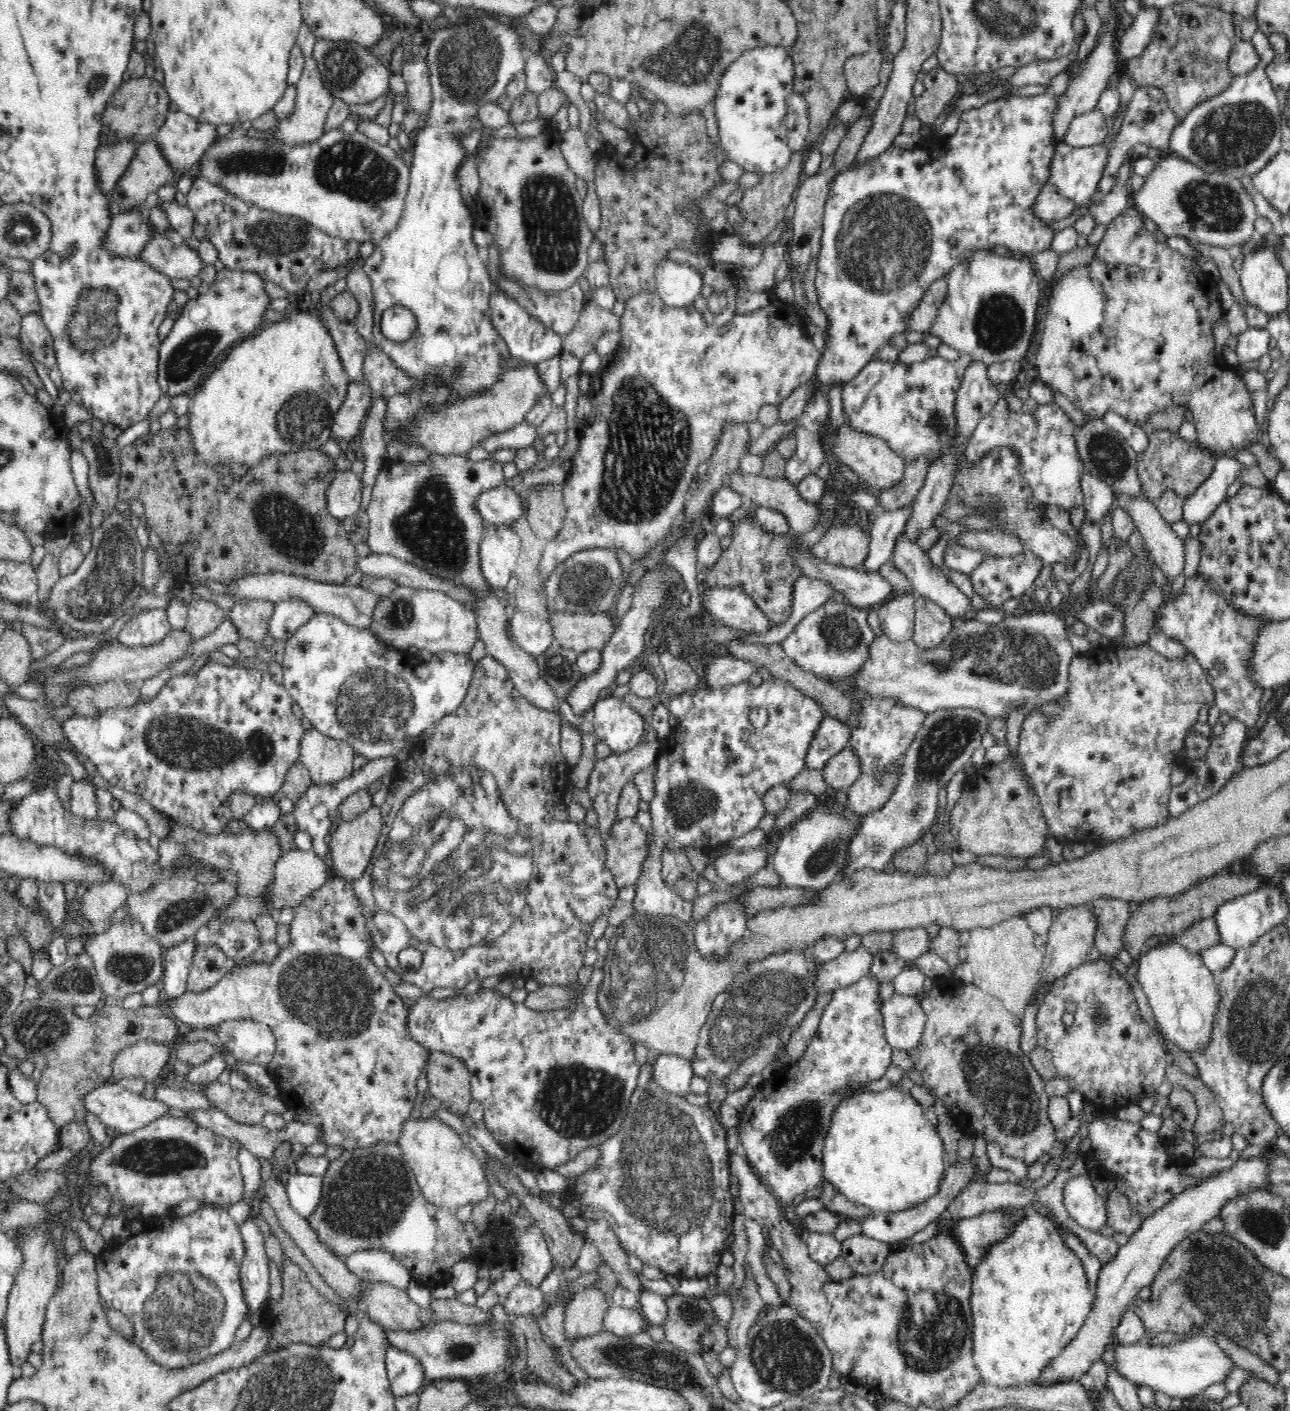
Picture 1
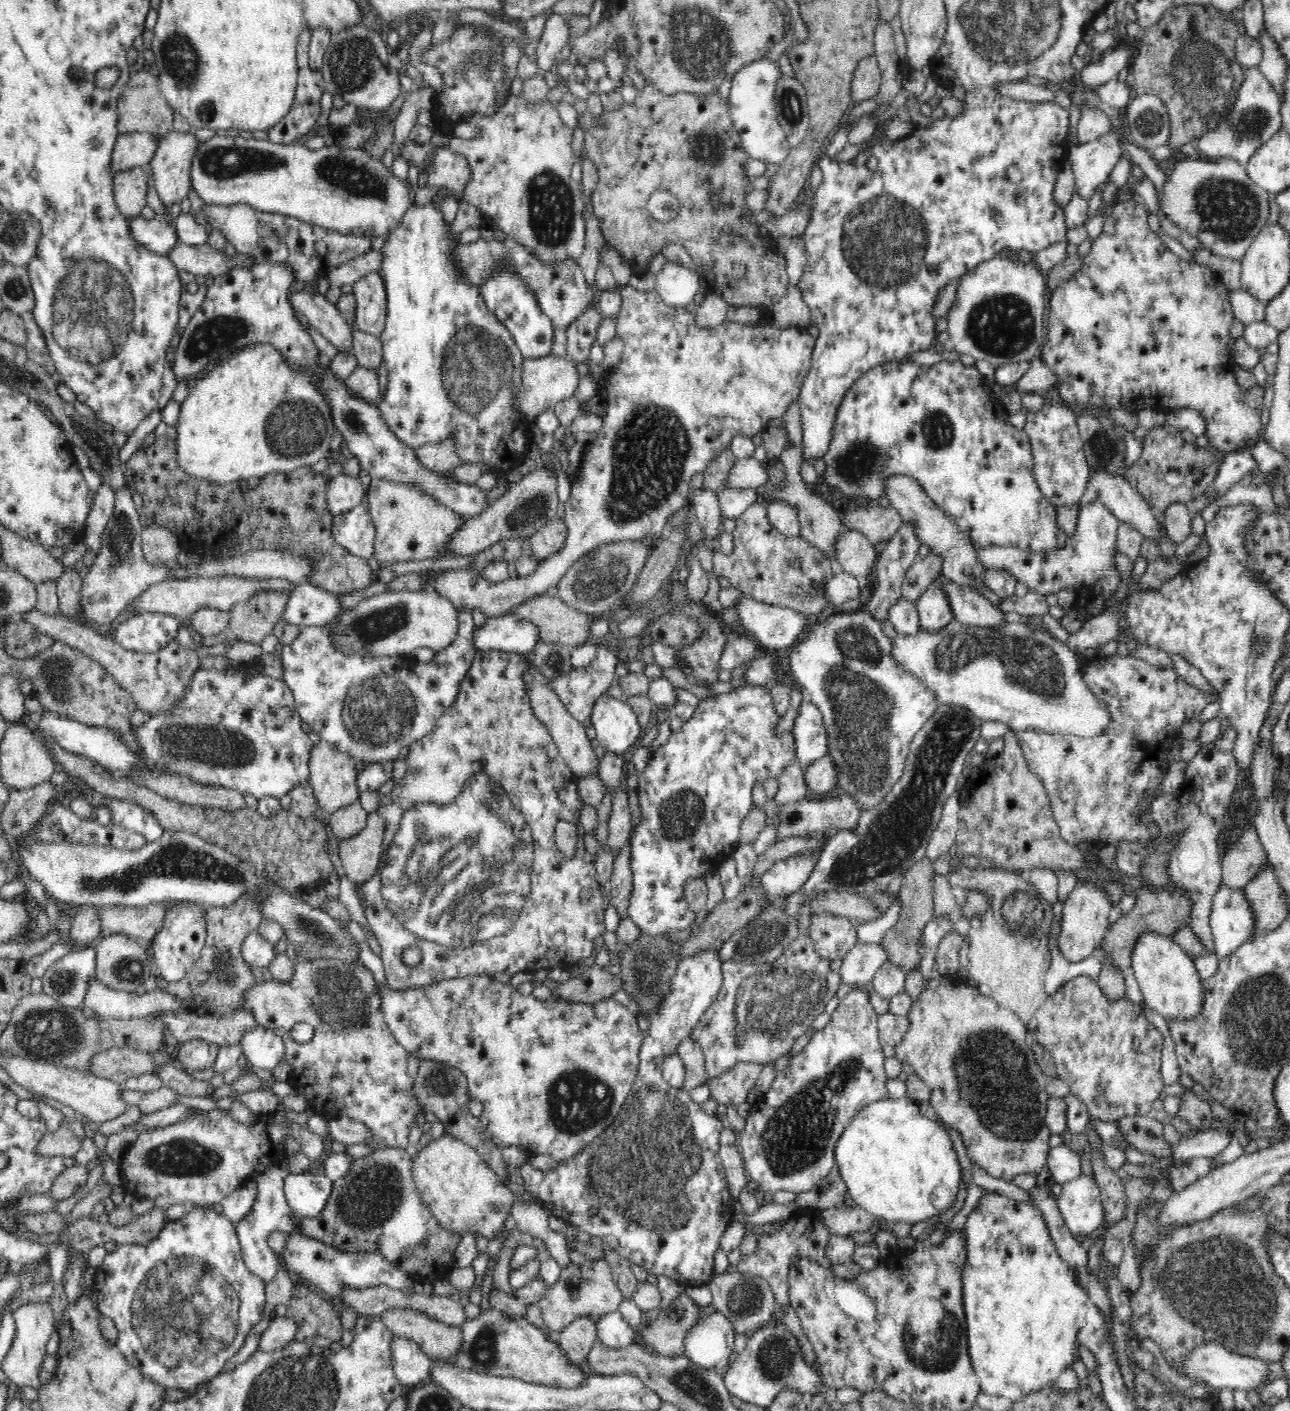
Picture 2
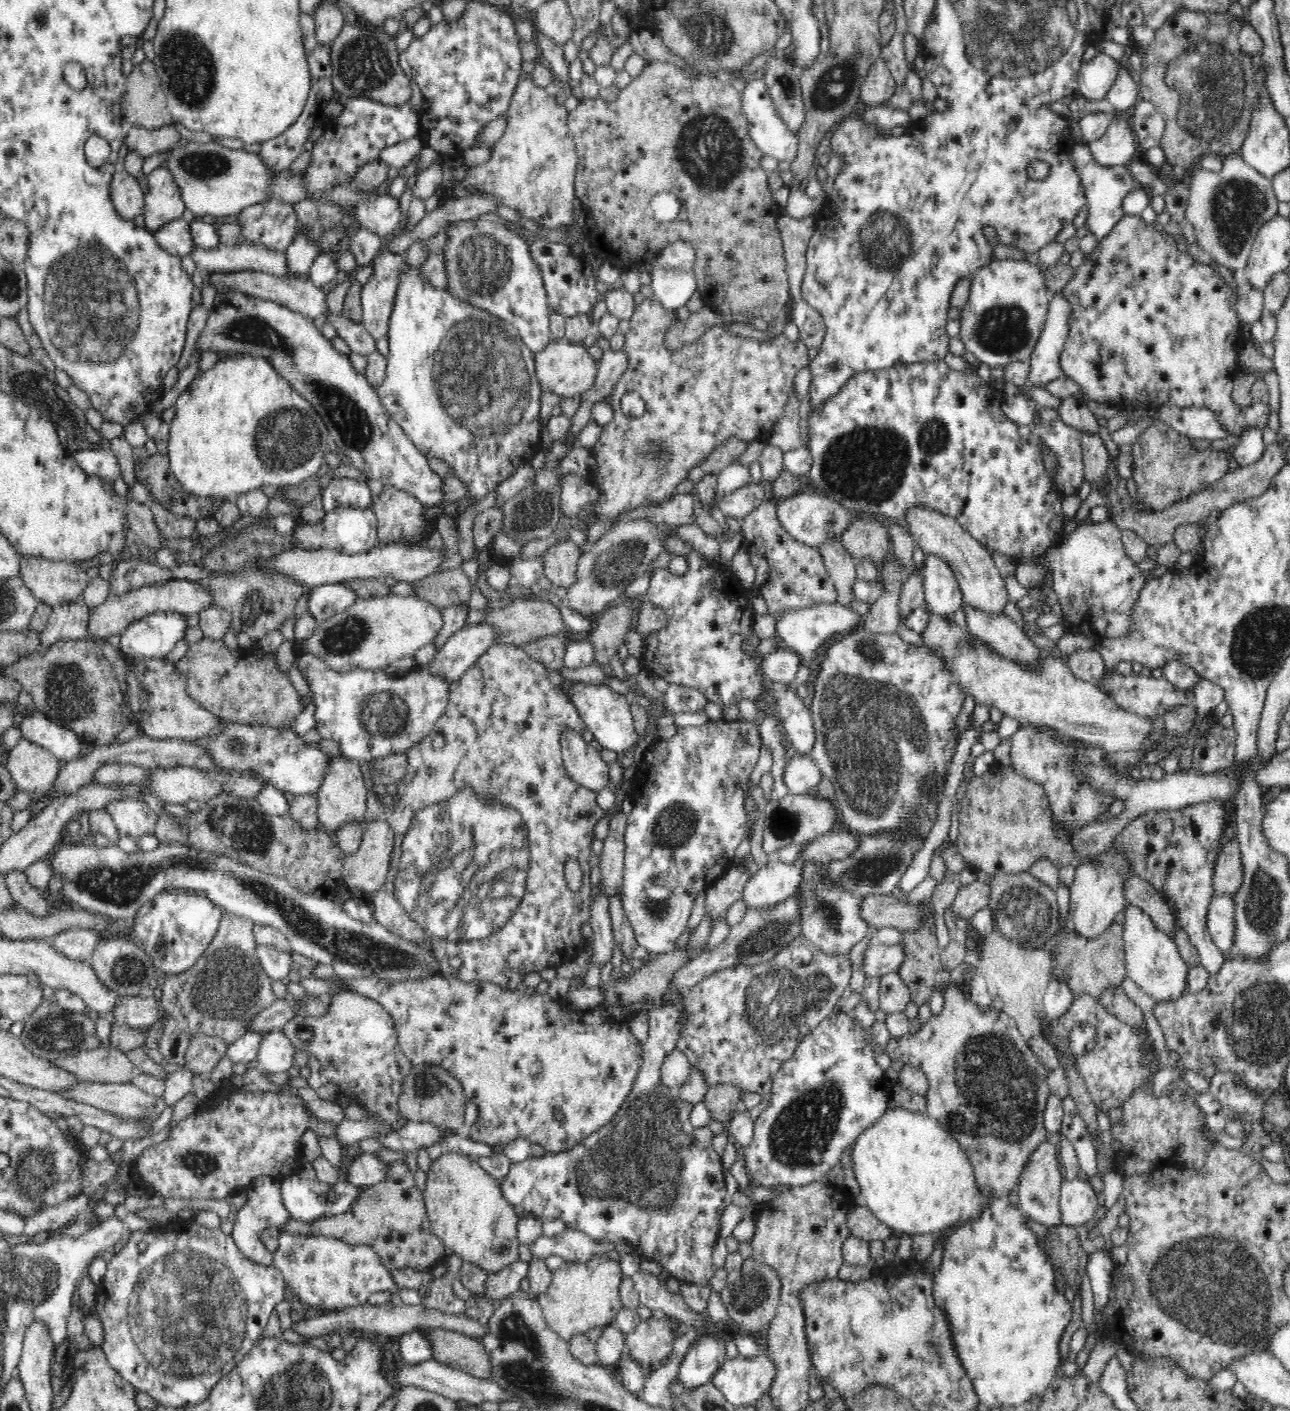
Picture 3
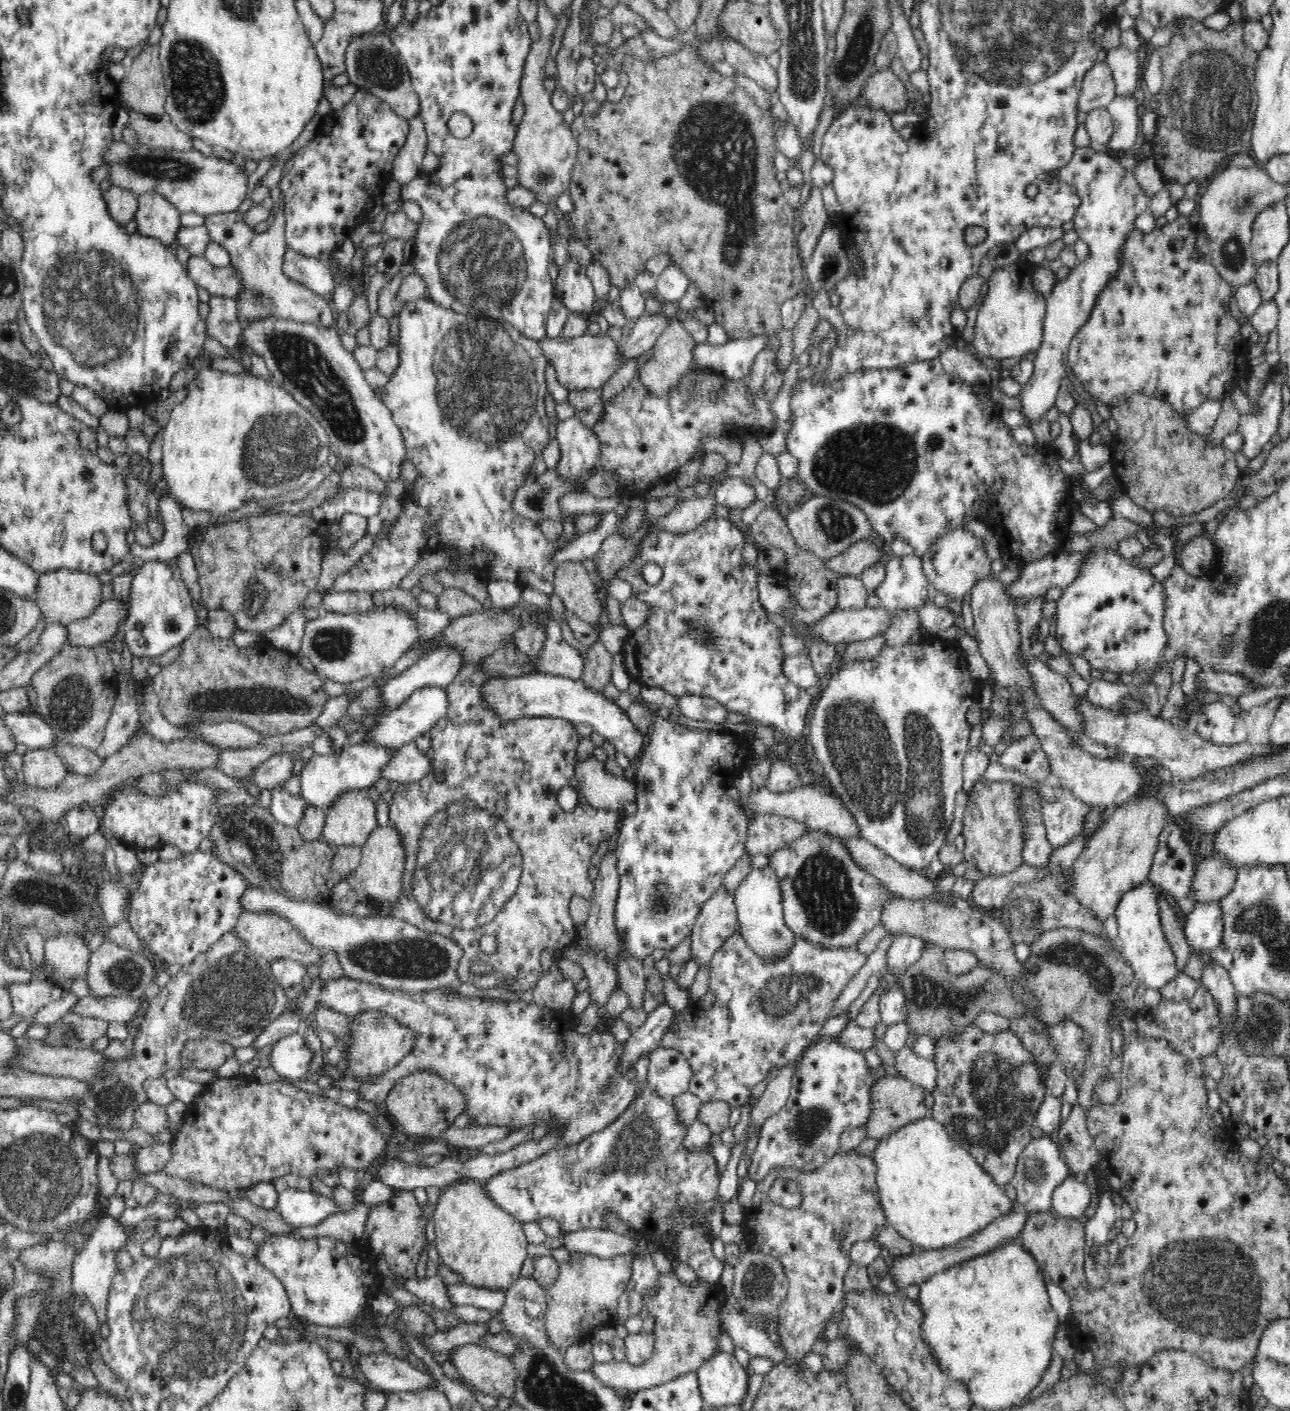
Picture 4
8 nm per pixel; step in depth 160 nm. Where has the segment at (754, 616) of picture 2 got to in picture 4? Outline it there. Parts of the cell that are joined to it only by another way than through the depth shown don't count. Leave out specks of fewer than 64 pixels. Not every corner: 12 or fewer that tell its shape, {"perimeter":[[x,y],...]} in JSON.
{"perimeter":[[879,607],[822,615],[810,638],[852,643],[885,634],[890,611]]}

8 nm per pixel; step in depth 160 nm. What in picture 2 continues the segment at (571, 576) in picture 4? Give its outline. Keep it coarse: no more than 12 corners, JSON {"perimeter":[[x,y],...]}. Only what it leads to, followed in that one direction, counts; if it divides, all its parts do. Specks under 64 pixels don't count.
{"perimeter":[[552,518],[529,537],[537,560],[564,546],[567,526]]}

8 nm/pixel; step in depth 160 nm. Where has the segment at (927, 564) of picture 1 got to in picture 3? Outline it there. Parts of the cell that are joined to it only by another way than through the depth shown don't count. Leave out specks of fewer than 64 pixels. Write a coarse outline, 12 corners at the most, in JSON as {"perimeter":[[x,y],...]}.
{"perimeter":[[962,607],[969,632],[1010,659],[1040,649],[1005,613]]}

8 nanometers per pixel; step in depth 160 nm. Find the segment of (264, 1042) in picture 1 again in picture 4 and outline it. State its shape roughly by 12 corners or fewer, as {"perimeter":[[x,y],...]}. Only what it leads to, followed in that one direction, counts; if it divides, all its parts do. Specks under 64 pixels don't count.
{"perimeter":[[300,1034],[273,1045],[270,1065],[284,1078],[305,1080],[312,1050]]}

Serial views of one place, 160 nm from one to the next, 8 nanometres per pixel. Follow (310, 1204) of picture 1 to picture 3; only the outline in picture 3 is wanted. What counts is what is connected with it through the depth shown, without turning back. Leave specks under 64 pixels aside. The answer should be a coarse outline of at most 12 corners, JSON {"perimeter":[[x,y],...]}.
{"perimeter":[[298,1174],[281,1183],[293,1220],[310,1223],[350,1208],[362,1186]]}

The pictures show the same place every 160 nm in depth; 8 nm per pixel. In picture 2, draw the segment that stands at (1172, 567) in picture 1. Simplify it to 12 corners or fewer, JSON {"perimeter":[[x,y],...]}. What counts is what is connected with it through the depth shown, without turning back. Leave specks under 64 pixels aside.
{"perimeter":[[1089,474],[1078,505],[1101,502],[1142,538],[1159,543],[1153,508],[1127,479]]}

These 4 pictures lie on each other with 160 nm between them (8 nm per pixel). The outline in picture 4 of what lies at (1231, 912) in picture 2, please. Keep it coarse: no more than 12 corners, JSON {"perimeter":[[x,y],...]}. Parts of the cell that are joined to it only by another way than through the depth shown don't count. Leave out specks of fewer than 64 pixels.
{"perimeter":[[1219,901],[1196,904],[1181,920],[1192,953],[1223,945]]}

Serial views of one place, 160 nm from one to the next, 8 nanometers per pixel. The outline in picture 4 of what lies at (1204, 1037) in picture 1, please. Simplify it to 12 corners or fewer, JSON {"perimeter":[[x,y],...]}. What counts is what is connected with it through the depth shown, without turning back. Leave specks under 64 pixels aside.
{"perimeter":[[1146,880],[1114,912],[1116,942],[1140,985],[1179,976]]}

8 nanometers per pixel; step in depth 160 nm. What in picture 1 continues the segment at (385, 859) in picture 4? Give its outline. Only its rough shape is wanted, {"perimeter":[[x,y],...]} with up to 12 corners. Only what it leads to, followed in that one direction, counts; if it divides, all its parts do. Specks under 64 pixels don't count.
{"perimeter":[[381,808],[341,822],[328,843],[332,874],[362,878],[382,827]]}

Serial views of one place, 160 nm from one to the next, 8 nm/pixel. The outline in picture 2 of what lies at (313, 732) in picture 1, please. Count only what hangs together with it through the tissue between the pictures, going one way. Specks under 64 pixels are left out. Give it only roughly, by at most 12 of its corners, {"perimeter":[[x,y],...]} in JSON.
{"perimeter":[[323,739],[308,781],[324,814],[359,802],[356,760]]}

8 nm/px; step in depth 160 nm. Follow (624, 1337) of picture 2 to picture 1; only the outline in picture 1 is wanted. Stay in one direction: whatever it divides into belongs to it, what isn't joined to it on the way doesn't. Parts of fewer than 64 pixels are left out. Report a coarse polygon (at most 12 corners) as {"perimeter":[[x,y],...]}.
{"perimeter":[[611,1304],[603,1328],[620,1337],[645,1332],[648,1321],[637,1305]]}

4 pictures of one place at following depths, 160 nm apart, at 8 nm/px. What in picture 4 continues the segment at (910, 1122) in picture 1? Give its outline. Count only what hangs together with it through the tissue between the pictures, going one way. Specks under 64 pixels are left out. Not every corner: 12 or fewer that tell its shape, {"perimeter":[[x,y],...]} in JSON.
{"perimeter":[[934,1117],[880,1139],[887,1224],[927,1251],[1012,1210]]}

